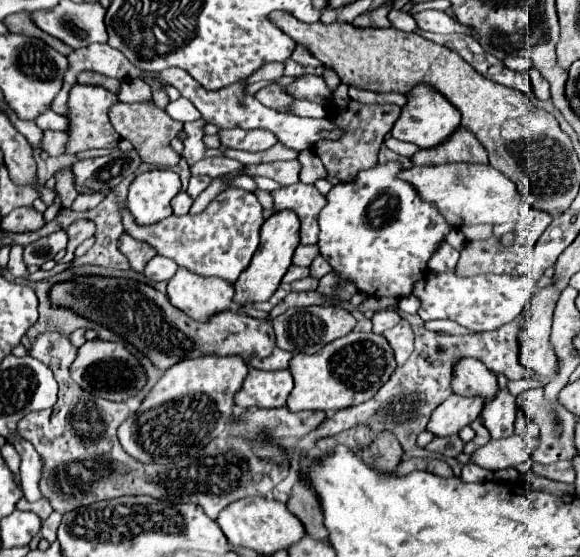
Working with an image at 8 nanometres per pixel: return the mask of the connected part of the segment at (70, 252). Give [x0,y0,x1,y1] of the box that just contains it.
[62,219,94,263]

